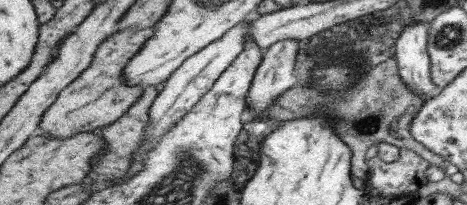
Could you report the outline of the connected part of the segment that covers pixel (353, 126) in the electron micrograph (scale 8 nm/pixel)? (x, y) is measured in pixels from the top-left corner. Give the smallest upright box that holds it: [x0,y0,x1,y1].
[268,58,446,180]

